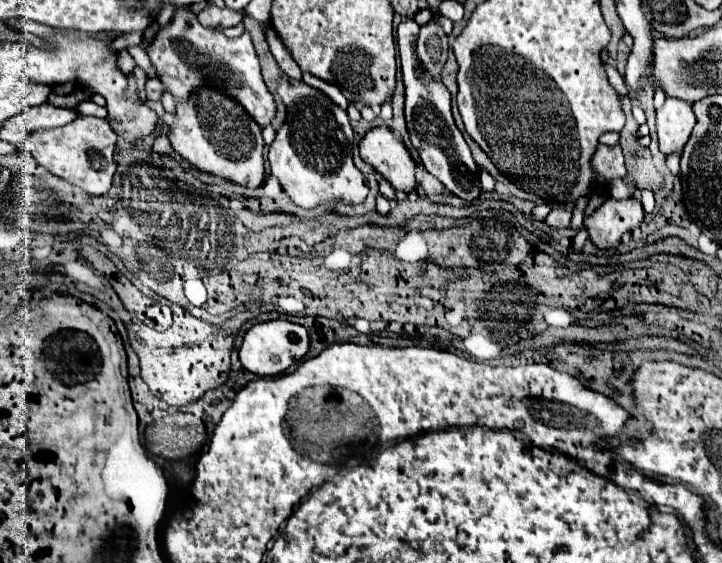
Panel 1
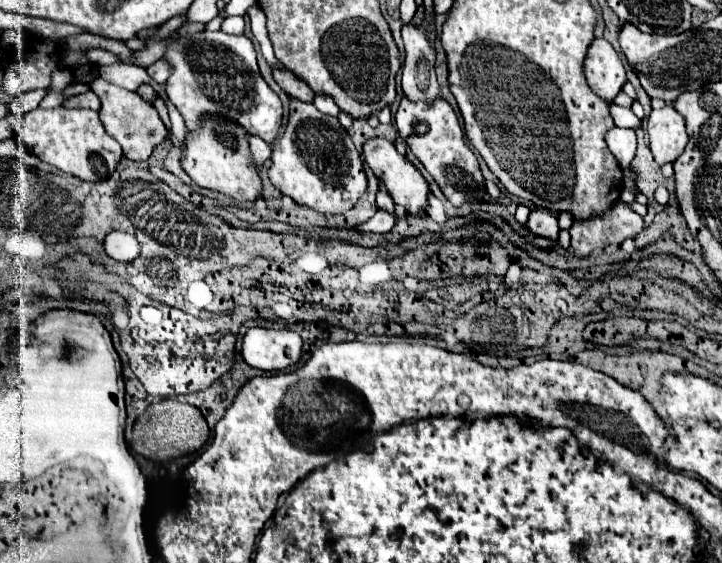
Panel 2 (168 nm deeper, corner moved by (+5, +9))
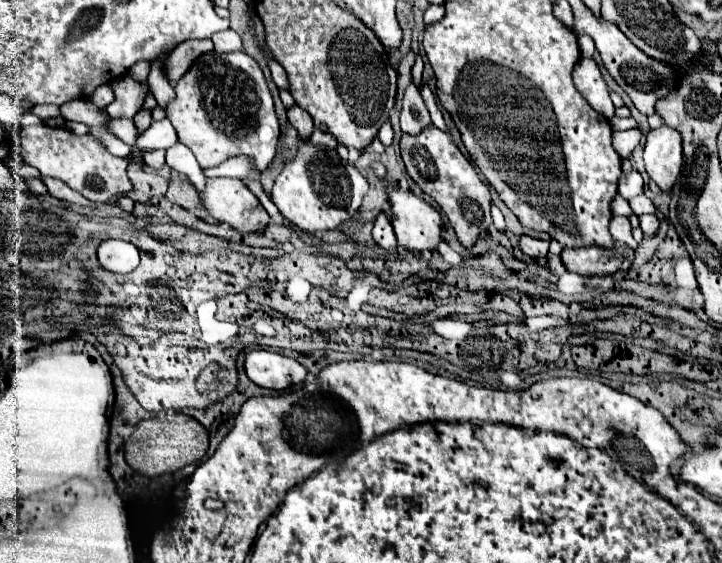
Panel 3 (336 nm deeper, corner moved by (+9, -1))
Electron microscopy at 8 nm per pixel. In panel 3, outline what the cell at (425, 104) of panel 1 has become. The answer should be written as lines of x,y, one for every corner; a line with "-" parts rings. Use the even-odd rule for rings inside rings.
436,126
426,128
426,132
422,132
420,136
402,134
400,150
410,178
420,186
424,194
436,200
436,204
448,216
460,244
470,250
480,234
488,232
488,228
492,226
490,186
476,174
470,160
466,160
464,154
456,148
450,134
438,130

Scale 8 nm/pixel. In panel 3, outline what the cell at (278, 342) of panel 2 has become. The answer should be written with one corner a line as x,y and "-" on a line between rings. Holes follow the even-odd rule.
254,350
246,356
248,378
268,390
286,390
294,384
308,382
308,370
294,358
270,350

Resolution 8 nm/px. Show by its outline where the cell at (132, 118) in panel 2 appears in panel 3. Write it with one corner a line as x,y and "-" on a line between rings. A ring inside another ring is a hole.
102,84
96,92
94,92
94,96
90,98
98,108
102,108
102,106
108,106
112,100
114,100
114,92
112,92
112,86
110,84

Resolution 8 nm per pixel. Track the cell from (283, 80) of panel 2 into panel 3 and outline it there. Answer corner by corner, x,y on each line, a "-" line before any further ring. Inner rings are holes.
294,106
288,110
288,120
290,124
298,130
300,136
312,136
312,130
314,130
314,124
312,124
312,118
306,110
302,110
300,106

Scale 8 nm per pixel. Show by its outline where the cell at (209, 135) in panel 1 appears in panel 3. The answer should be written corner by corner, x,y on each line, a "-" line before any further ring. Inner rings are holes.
208,178
206,190
200,196
218,222
230,224
240,234
262,232
270,222
268,212
242,180

